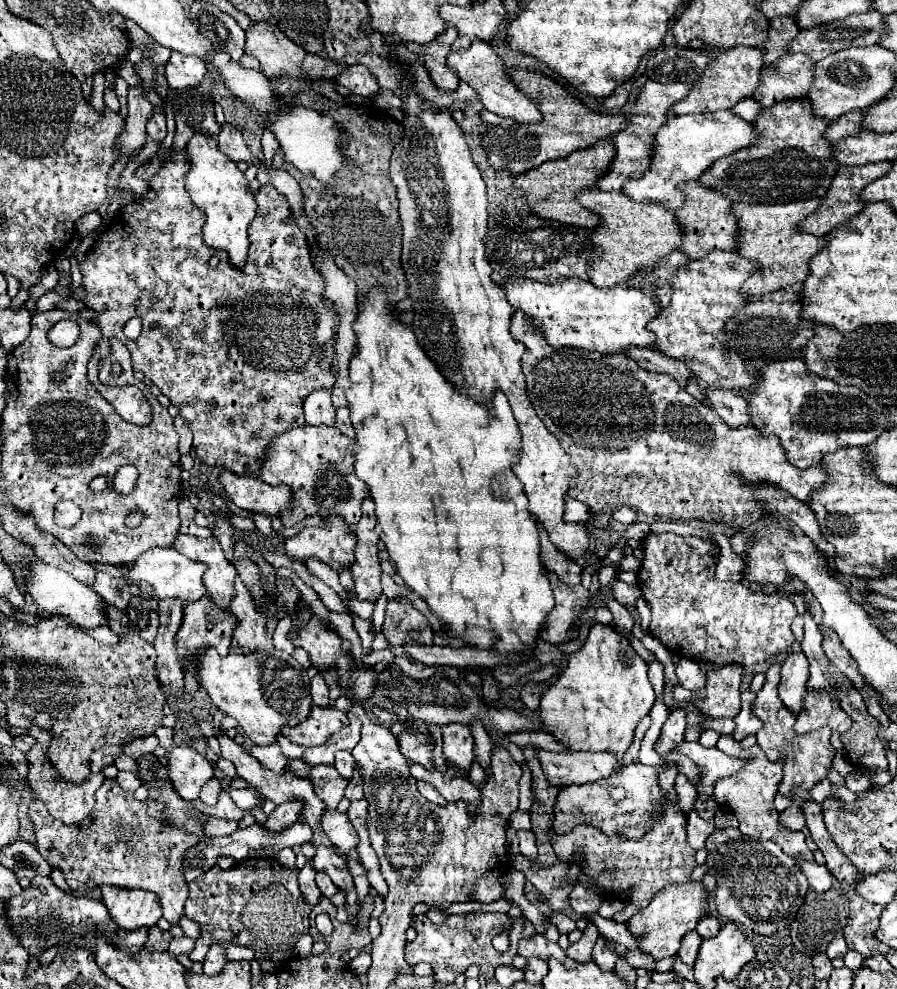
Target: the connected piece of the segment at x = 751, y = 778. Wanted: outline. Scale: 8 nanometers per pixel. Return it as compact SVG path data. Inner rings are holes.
M762 751L758 753L758 757L754 761L748 761L738 773L730 775L730 777L722 777L720 781L714 783L714 795L712 799L718 805L728 805L728 809L738 817L740 821L740 831L752 839L772 839L776 841L782 851L794 859L806 859L806 861L814 861L812 851L806 845L806 837L802 831L794 833L784 829L778 823L778 811L774 809L772 801L774 795L778 791L778 783L782 779L782 761L778 763L770 763Z

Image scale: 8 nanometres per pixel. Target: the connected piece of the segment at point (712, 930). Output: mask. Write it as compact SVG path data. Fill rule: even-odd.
M706 915L704 919L698 921L696 931L700 933L702 939L710 939L710 937L714 937L720 931L720 921L714 915Z

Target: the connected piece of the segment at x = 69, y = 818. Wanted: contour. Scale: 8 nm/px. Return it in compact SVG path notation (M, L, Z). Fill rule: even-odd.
M40 743L32 745L30 753L28 753L28 759L30 759L30 771L26 777L30 777L30 787L32 791L38 795L38 799L44 801L48 813L56 819L60 819L62 823L66 825L74 825L74 823L80 823L84 817L88 817L88 813L92 811L96 799L94 799L94 793L98 791L98 787L102 785L104 781L104 775L98 773L98 775L88 775L84 783L80 785L74 785L74 783L68 783L64 779L60 779L60 773L52 767L52 763L46 759L44 747Z

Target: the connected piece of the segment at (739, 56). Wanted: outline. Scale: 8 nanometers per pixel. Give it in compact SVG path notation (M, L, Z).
M732 47L720 53L716 59L712 59L704 73L698 77L698 81L690 87L688 97L678 101L670 107L670 115L686 115L686 113L708 113L708 111L720 111L720 109L732 109L740 99L750 97L756 87L760 85L760 69L764 53L758 47Z

